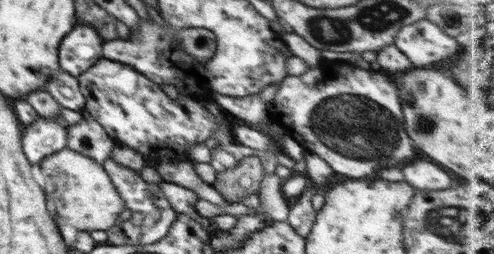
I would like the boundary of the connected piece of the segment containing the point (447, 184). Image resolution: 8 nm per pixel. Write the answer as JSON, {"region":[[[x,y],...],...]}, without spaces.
{"region":[[[417,161],[407,165],[403,169],[403,177],[414,189],[427,191],[449,189],[457,182],[453,181],[453,177],[447,171],[427,161]]]}

